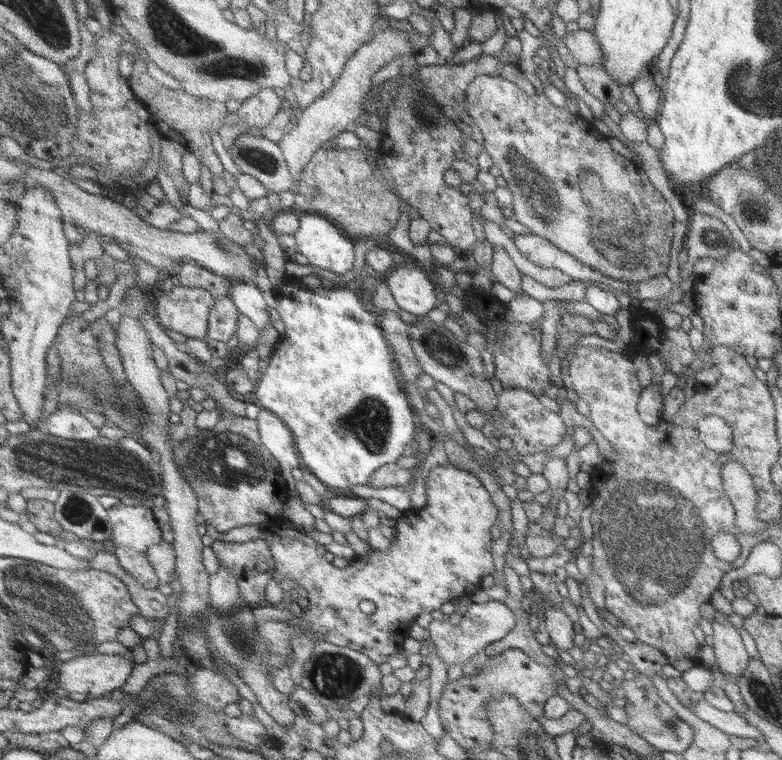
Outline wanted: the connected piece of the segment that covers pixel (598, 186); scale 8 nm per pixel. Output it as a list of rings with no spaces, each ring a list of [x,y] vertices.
[[[478,76],[477,80],[474,80],[474,83],[470,84],[470,88],[468,88],[468,104],[470,114],[478,123],[478,128],[481,129],[484,140],[483,145],[493,160],[493,166],[500,170],[500,176],[506,180],[507,188],[512,191],[512,197],[514,198],[511,205],[514,209],[513,220],[530,229],[531,234],[548,240],[553,246],[570,254],[585,266],[613,280],[624,283],[638,283],[665,275],[669,270],[673,223],[675,221],[672,208],[663,198],[663,195],[656,191],[656,187],[650,182],[642,166],[613,150],[608,138],[600,133],[592,122],[587,121],[579,114],[572,114],[568,108],[554,106],[544,93],[534,93],[530,96],[521,88],[518,88],[518,85],[514,84],[513,81],[499,76]]]

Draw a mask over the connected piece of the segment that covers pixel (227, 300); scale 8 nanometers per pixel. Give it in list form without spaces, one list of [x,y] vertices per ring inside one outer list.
[[[230,296],[217,297],[214,310],[211,312],[209,336],[207,342],[230,342],[234,334],[239,332],[240,310]]]

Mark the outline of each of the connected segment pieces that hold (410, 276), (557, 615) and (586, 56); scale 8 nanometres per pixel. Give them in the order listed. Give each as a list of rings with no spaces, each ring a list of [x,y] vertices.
[[[402,262],[400,268],[397,268],[397,270],[394,270],[391,275],[385,277],[385,280],[389,285],[397,304],[403,310],[415,314],[418,317],[424,317],[428,316],[432,310],[436,309],[436,302],[440,299],[440,296],[436,296],[436,294],[441,293],[438,293],[438,290],[436,290],[436,284],[432,282],[432,278],[430,278],[430,276],[428,276],[428,274],[426,274],[418,264],[414,264],[414,262]]]
[[[562,606],[545,608],[541,618],[544,620],[548,636],[556,648],[569,651],[575,646],[573,638],[576,633],[573,622],[566,616]]]
[[[578,29],[574,32],[566,32],[563,42],[577,64],[604,67],[602,49],[600,43],[596,41],[594,31]]]

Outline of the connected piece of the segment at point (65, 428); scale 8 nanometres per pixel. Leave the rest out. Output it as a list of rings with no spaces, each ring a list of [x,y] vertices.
[[[74,408],[58,409],[49,415],[43,432],[68,440],[92,441],[101,437],[101,428]]]

